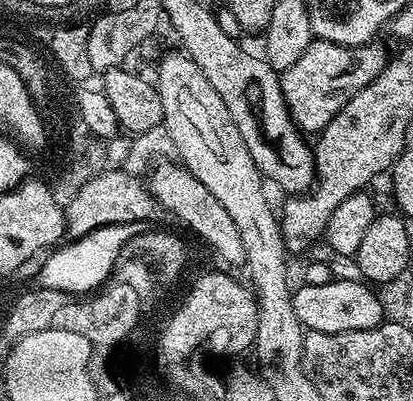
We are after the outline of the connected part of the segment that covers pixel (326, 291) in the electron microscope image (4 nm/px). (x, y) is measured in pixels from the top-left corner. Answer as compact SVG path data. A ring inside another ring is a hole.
M336 278L327 284L302 284L294 290L293 306L296 317L302 326L313 332L323 331L325 334L338 334L339 331L369 330L385 319L386 313L377 292L366 282L356 279Z

